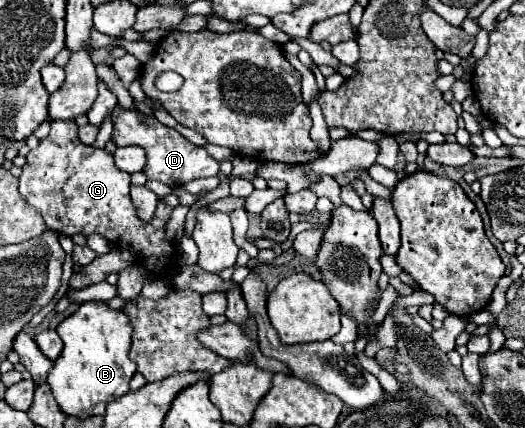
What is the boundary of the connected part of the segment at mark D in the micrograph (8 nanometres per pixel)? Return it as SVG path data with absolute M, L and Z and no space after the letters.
M121 104L115 106L115 110L111 112L111 118L113 118L113 126L115 126L111 140L115 142L115 146L137 144L147 152L147 164L145 164L143 172L149 180L159 180L159 182L175 188L175 186L181 186L181 184L197 180L197 178L217 176L219 162L215 158L211 158L205 148L191 144L173 128L161 124L157 118L147 116L139 110L127 110Z

